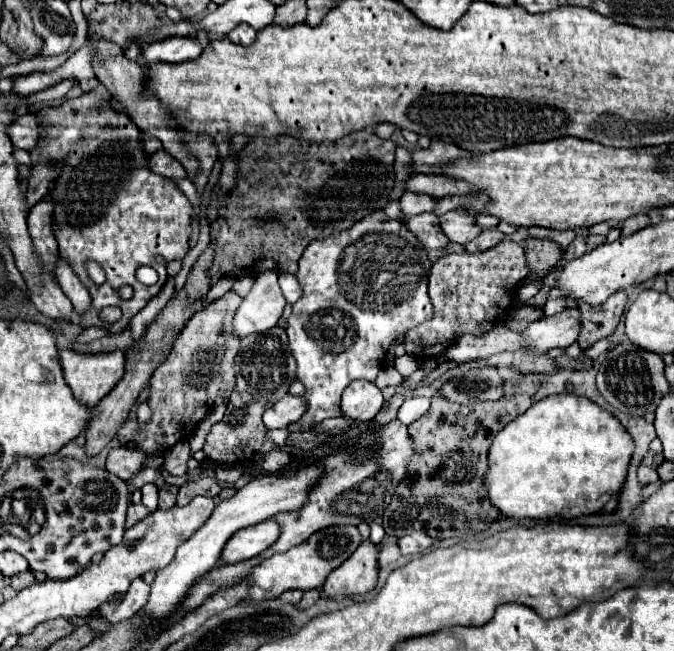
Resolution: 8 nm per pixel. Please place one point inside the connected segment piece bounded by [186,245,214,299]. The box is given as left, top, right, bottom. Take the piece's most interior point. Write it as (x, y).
(198, 281)

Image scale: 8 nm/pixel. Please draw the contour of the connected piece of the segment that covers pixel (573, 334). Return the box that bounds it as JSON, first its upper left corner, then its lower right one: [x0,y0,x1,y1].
[522,309,580,353]

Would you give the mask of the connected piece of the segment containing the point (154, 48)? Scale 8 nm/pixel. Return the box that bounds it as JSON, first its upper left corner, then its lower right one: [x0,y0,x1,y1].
[146,37,202,63]

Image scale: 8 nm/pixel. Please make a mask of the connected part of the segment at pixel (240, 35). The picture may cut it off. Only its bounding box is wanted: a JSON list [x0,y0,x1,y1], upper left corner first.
[226,25,256,45]

